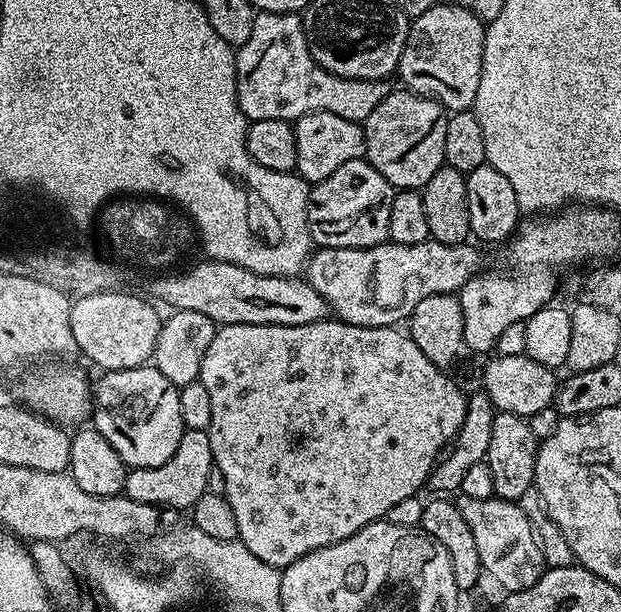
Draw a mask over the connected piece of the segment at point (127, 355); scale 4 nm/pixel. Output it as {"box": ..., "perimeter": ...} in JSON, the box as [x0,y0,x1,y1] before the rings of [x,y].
{"box":[70,291,163,372],"perimeter":[[[124,291],[88,294],[70,305],[72,338],[76,338],[78,352],[86,355],[92,363],[99,364],[102,370],[115,372],[149,365],[156,350],[156,338],[162,329],[163,317],[158,316],[159,309],[149,299],[141,300]]]}

